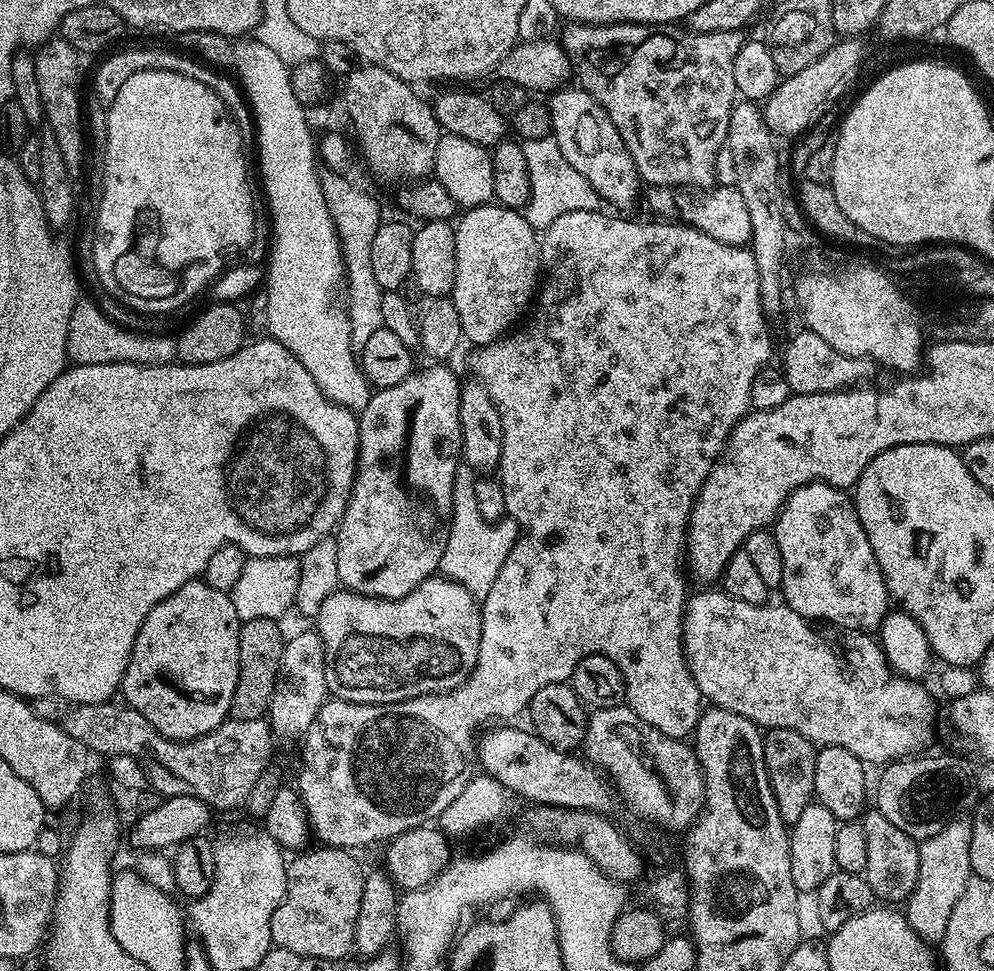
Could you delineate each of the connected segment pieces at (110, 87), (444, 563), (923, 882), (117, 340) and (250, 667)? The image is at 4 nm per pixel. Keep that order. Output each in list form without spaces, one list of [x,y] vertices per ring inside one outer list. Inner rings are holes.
[[[176,51],[177,53],[115,52],[108,54],[113,54],[113,56],[105,55],[103,57],[105,60],[97,66],[96,77],[92,80],[92,92],[96,95],[96,100],[101,106],[112,104],[114,98],[118,98],[118,90],[122,90],[122,82],[126,82],[126,78],[130,78],[130,74],[139,72],[141,68],[151,65],[153,68],[165,68],[168,72],[186,74],[186,78],[194,78],[194,82],[202,82],[202,86],[210,86],[210,90],[214,90],[214,94],[218,94],[218,98],[222,98],[222,102],[228,107],[228,112],[234,118],[234,122],[240,127],[241,133],[248,134],[253,131],[252,110],[248,106],[247,99],[239,83],[231,75],[225,74],[223,71],[193,58],[191,55],[181,54],[179,51]]]
[[[461,461],[456,465],[451,486],[452,514],[449,517],[448,534],[444,540],[443,557],[438,570],[441,575],[458,581],[475,598],[482,600],[490,592],[490,587],[494,586],[510,550],[520,539],[522,529],[519,522],[509,516],[496,522],[494,528],[486,528],[485,520],[478,512],[478,501],[475,497],[477,477],[478,474],[468,463]]]
[[[953,818],[938,834],[919,841],[920,861],[918,882],[906,901],[906,915],[917,935],[927,942],[943,941],[946,922],[969,880],[973,879],[970,866],[970,834],[972,822],[968,818]]]
[[[86,298],[77,303],[70,314],[68,330],[68,359],[78,364],[170,364],[177,359],[176,340],[168,336],[147,336],[144,332],[131,332],[103,316]]]
[[[254,618],[245,620],[240,625],[238,634],[238,686],[234,690],[232,699],[233,720],[258,720],[268,711],[268,704],[272,701],[276,679],[280,673],[282,650],[286,641],[279,633],[277,621],[270,618]]]

